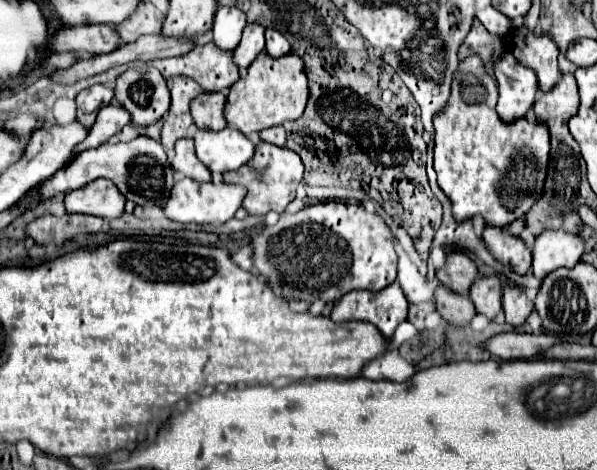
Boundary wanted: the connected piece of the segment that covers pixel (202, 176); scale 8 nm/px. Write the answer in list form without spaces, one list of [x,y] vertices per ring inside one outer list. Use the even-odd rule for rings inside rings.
[[[190,137],[180,139],[176,143],[176,155],[172,161],[172,169],[184,177],[190,177],[194,181],[200,183],[208,183],[210,181],[210,171],[206,169],[204,163],[198,161],[196,153],[194,153],[194,141]]]

